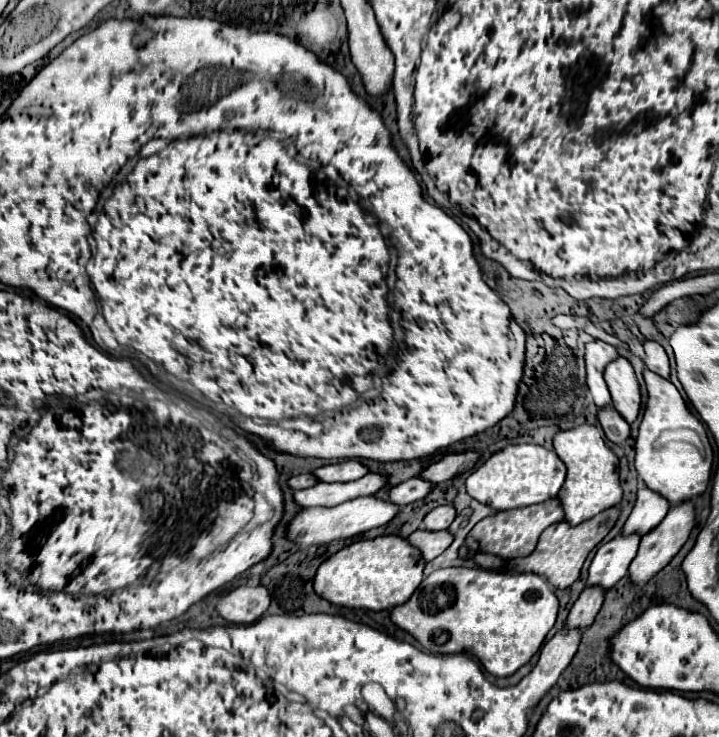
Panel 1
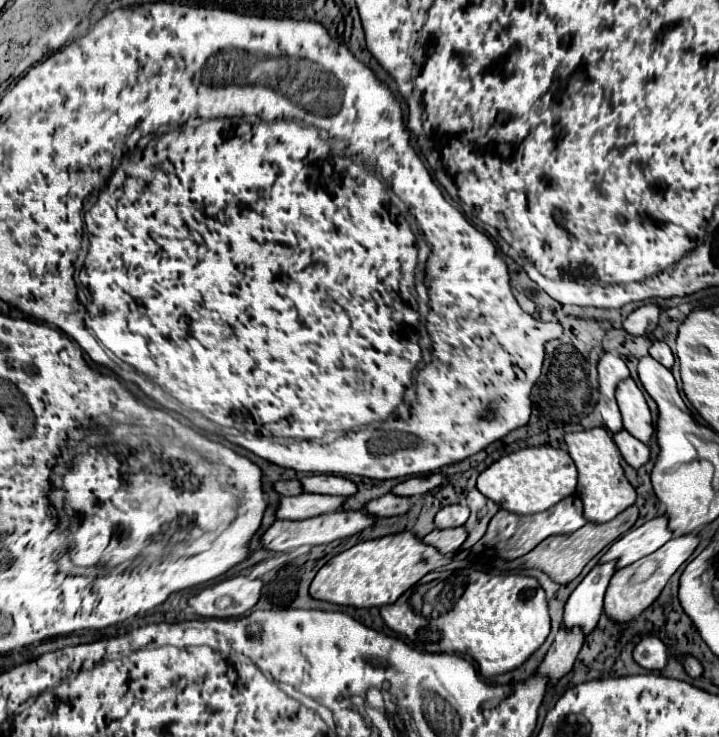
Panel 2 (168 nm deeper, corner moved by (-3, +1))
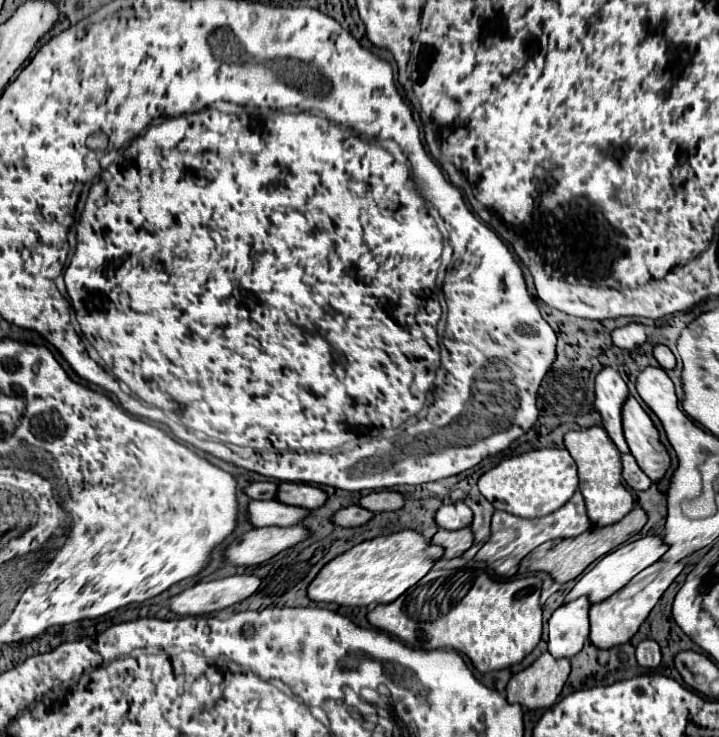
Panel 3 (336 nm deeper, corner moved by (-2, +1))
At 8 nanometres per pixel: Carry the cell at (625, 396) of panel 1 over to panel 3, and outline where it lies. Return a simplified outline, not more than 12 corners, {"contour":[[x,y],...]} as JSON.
{"contour":[[634,396],[624,402],[626,442],[652,482],[670,468],[656,426]]}

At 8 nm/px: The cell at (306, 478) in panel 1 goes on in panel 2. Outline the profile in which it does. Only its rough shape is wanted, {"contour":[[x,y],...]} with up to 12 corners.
{"contour":[[281,480],[273,488],[279,496],[301,494],[299,480]]}

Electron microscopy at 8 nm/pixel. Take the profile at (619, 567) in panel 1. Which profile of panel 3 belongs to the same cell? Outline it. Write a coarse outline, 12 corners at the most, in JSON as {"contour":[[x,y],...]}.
{"contour":[[580,596],[554,610],[548,652],[578,654],[590,634],[590,600]]}

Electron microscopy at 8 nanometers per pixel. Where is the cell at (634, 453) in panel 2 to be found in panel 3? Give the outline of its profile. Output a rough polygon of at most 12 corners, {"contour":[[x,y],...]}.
{"contour":[[630,452],[622,454],[622,476],[630,488],[646,490],[652,480]]}

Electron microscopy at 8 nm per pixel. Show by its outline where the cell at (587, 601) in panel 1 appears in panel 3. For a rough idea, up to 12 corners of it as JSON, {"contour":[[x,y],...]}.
{"contour":[[544,652],[510,678],[506,696],[526,710],[556,704],[568,658]]}

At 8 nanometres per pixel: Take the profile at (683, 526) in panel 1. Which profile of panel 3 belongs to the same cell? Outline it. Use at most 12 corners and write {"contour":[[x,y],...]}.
{"contour":[[658,560],[658,576],[628,600],[612,594],[590,608],[590,640],[628,642],[684,562]]}

